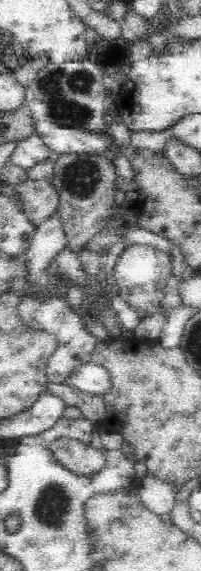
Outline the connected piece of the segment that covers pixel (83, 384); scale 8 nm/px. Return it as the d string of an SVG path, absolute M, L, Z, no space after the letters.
M92 360L80 363L68 376L75 387L90 396L106 396L112 390L108 369Z

